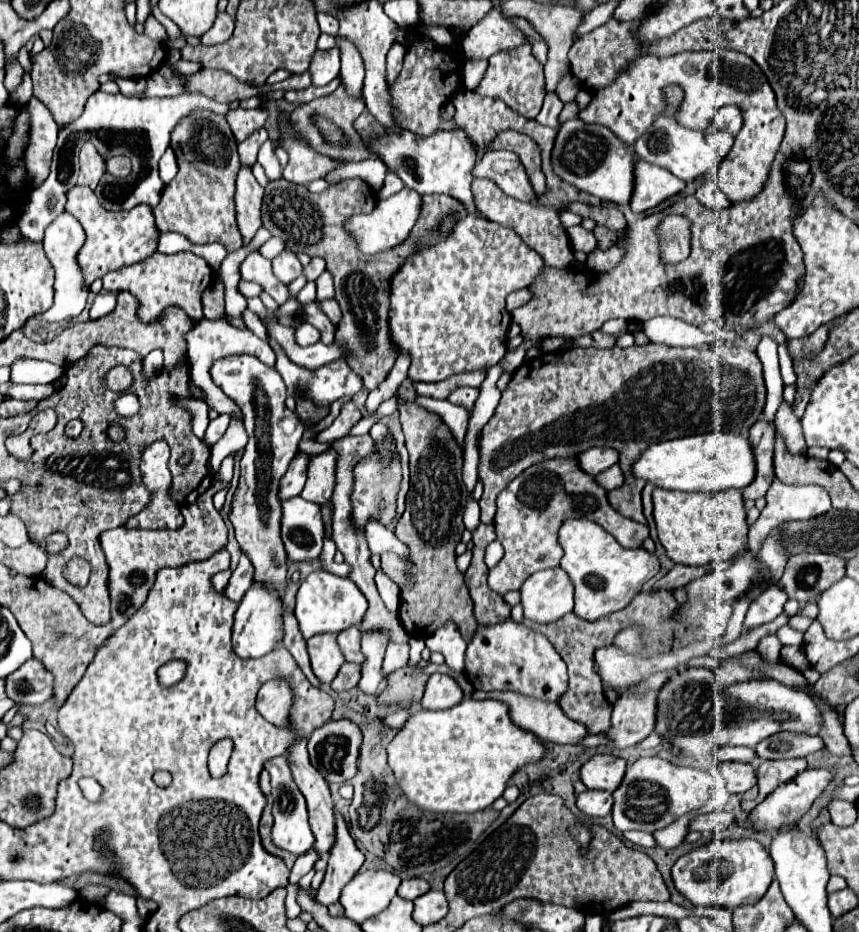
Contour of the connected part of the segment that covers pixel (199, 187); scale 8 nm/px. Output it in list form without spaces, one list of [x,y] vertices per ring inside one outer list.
[[[194,110],[194,114],[188,114],[174,126],[170,146],[176,150],[178,160],[178,174],[176,178],[162,190],[162,198],[158,206],[154,208],[154,222],[158,224],[160,232],[180,232],[186,238],[190,238],[196,244],[208,244],[208,242],[220,242],[226,246],[226,250],[238,250],[242,246],[242,234],[236,226],[236,214],[234,214],[234,182],[240,170],[238,152],[236,152],[236,138],[226,122],[224,116],[214,114],[210,110]]]

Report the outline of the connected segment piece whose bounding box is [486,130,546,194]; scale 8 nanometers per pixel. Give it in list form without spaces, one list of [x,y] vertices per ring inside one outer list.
[[[502,132],[498,134],[486,148],[490,150],[510,150],[514,154],[520,156],[522,164],[526,166],[526,172],[530,176],[530,182],[536,190],[536,194],[544,194],[546,192],[546,178],[542,174],[542,160],[540,160],[540,148],[538,144],[520,132]]]

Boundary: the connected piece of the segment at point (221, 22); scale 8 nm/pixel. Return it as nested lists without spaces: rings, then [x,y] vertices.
[[[222,12],[222,14],[218,14],[214,26],[202,36],[202,44],[206,44],[206,46],[222,44],[232,36],[232,30],[234,30],[234,20],[226,12]]]

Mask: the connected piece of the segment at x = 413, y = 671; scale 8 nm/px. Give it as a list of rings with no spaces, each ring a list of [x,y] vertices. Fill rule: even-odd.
[[[432,664],[426,668],[400,668],[386,676],[386,688],[380,694],[380,704],[392,702],[420,702],[424,694],[424,684],[432,676]]]

